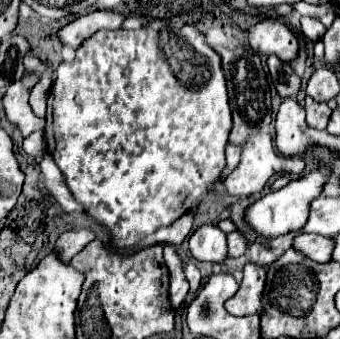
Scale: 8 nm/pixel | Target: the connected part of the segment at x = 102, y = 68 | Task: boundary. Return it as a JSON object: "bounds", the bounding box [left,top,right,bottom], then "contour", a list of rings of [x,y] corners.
{"bounds":[45,25,231,249],"contour":[[[193,25],[165,27],[161,31],[153,31],[151,27],[141,27],[135,31],[125,31],[125,29],[97,31],[95,35],[91,35],[81,43],[71,63],[67,61],[59,63],[47,97],[47,127],[45,127],[47,153],[55,159],[71,195],[75,197],[77,203],[83,205],[85,215],[107,227],[113,249],[131,249],[147,241],[149,237],[155,235],[157,229],[167,227],[187,211],[193,211],[197,203],[207,193],[211,193],[215,181],[221,177],[221,171],[225,169],[225,149],[227,149],[229,131],[231,131],[231,107],[229,107],[227,81],[221,67],[221,57],[205,41],[205,35],[199,33]]]}

